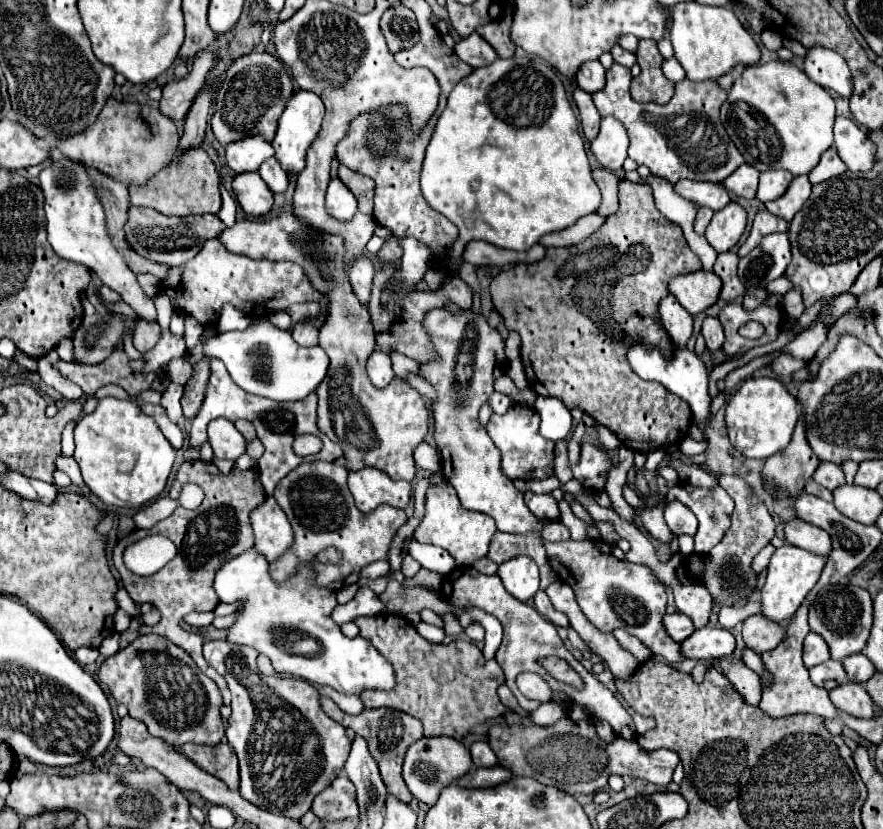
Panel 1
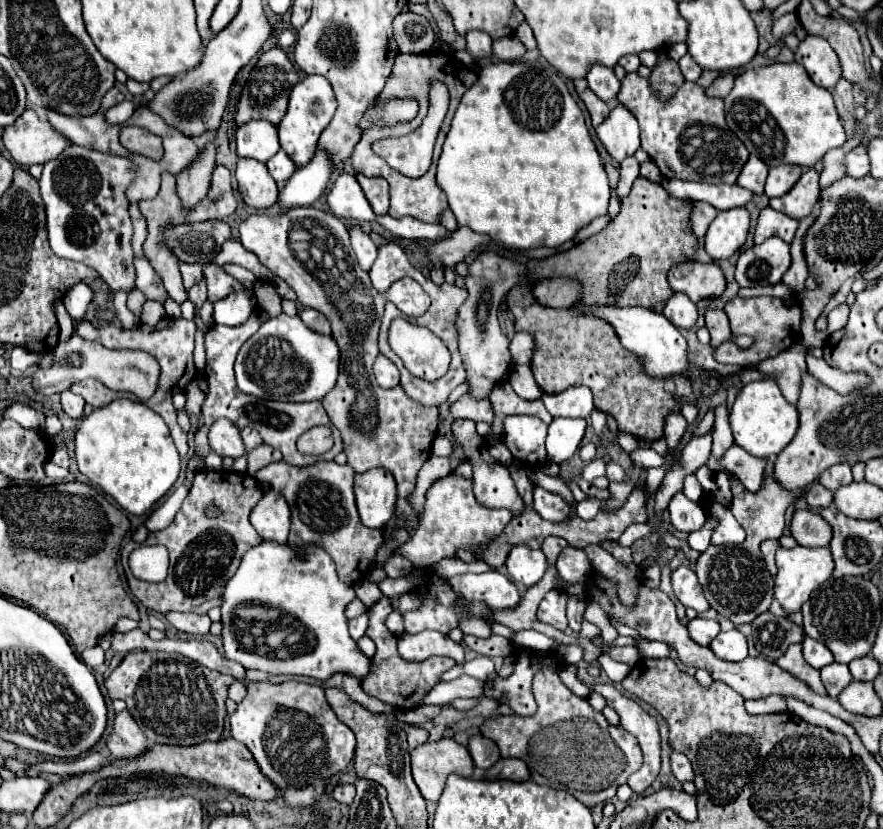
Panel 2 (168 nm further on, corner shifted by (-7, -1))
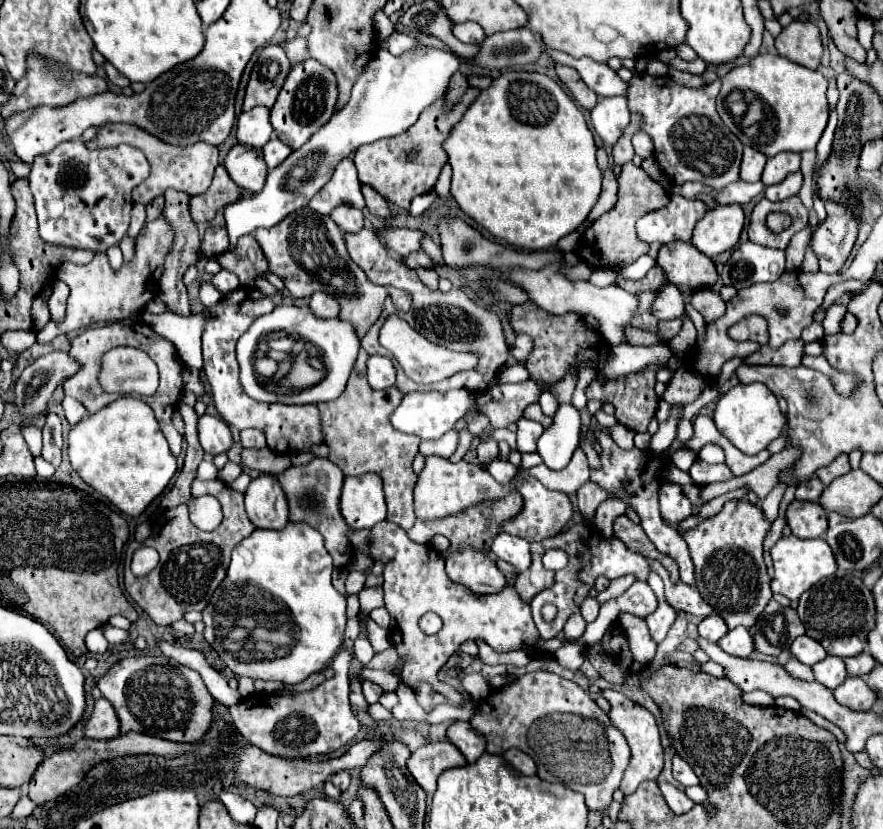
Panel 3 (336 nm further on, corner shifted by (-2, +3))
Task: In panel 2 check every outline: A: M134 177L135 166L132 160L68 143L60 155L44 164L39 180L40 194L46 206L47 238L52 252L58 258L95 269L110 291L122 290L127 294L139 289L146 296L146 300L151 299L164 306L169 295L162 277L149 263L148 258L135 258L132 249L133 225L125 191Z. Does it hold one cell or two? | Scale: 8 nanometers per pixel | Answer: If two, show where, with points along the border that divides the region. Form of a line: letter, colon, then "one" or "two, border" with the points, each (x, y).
A: two, border (135, 258), (133, 265), (136, 272), (135, 286), (137, 288)

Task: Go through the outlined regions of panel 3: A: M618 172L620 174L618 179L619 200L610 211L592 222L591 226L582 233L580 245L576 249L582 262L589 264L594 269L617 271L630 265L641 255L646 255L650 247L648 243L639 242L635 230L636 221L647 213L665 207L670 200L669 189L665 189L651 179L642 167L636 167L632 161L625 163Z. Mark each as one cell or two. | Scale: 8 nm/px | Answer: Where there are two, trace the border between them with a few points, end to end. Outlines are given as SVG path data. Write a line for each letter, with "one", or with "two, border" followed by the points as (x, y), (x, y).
A: one

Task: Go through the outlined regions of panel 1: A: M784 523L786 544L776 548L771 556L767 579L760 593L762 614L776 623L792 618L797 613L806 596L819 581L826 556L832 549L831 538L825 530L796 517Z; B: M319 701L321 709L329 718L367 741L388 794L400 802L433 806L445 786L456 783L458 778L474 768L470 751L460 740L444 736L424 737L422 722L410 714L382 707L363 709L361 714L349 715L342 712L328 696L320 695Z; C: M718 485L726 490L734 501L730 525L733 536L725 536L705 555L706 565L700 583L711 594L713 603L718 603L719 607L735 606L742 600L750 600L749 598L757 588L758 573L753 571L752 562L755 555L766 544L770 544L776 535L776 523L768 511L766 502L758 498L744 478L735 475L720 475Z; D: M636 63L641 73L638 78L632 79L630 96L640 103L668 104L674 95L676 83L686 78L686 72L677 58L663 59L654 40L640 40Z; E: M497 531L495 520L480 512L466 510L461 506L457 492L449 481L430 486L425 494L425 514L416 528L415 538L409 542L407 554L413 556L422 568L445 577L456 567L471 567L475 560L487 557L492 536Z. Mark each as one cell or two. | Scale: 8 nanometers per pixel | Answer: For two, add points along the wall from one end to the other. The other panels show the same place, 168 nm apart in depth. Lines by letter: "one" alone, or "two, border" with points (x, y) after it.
A: two, border (786, 543), (794, 544), (825, 557)
B: two, border (423, 737), (415, 741), (406, 750), (401, 766), (402, 780), (415, 801)
C: one
D: two, border (664, 59), (661, 65), (664, 75), (676, 82)
E: two, border (415, 538), (420, 542), (432, 543), (442, 547), (455, 560), (456, 566)

